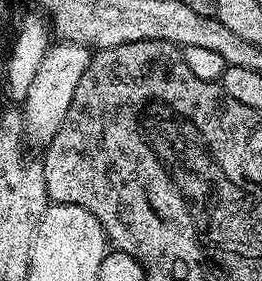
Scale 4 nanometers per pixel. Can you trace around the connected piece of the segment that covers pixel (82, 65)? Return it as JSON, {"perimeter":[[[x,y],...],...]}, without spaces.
{"perimeter":[[[63,41],[50,45],[43,56],[43,64],[39,64],[39,72],[35,72],[35,80],[31,80],[23,99],[25,133],[38,142],[38,147],[48,146],[55,132],[59,132],[59,124],[63,124],[63,116],[67,116],[67,107],[75,96],[75,88],[79,88],[79,80],[83,80],[83,72],[87,72],[90,57],[90,47]]]}

